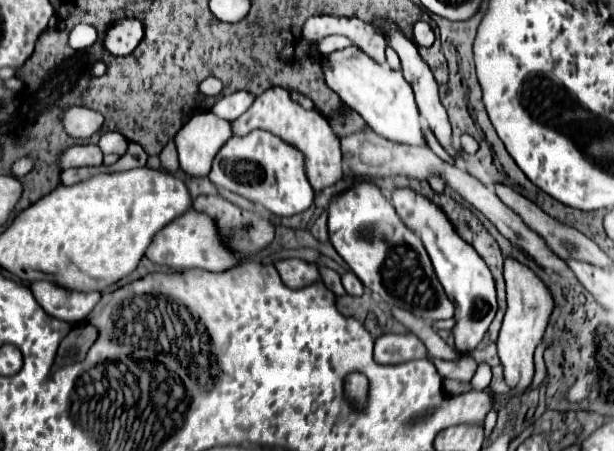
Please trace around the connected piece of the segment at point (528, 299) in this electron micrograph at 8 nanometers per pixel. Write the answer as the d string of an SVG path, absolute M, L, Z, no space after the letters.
M505 259L505 283L507 283L507 313L499 331L497 349L505 373L505 383L509 385L511 391L525 393L533 383L535 375L533 353L543 339L549 315L553 311L553 299L543 281L531 269L513 259Z

